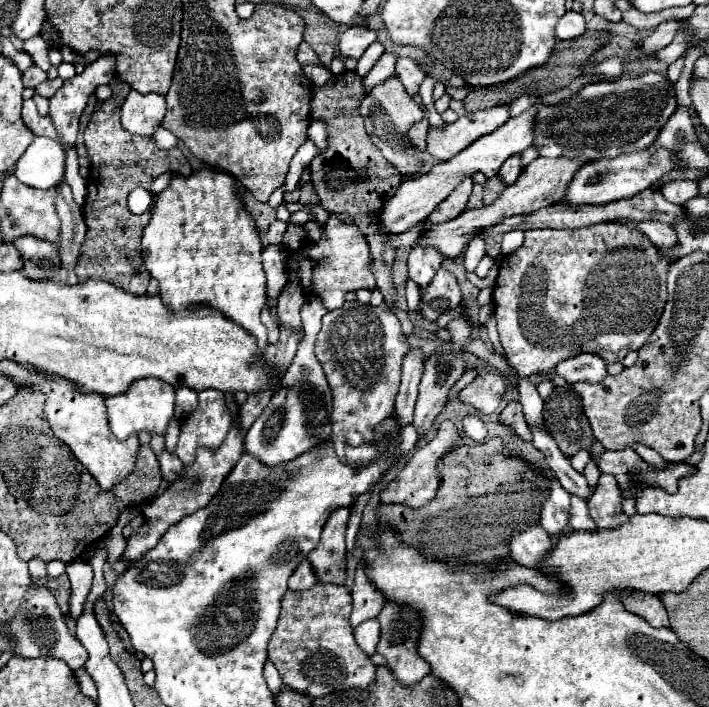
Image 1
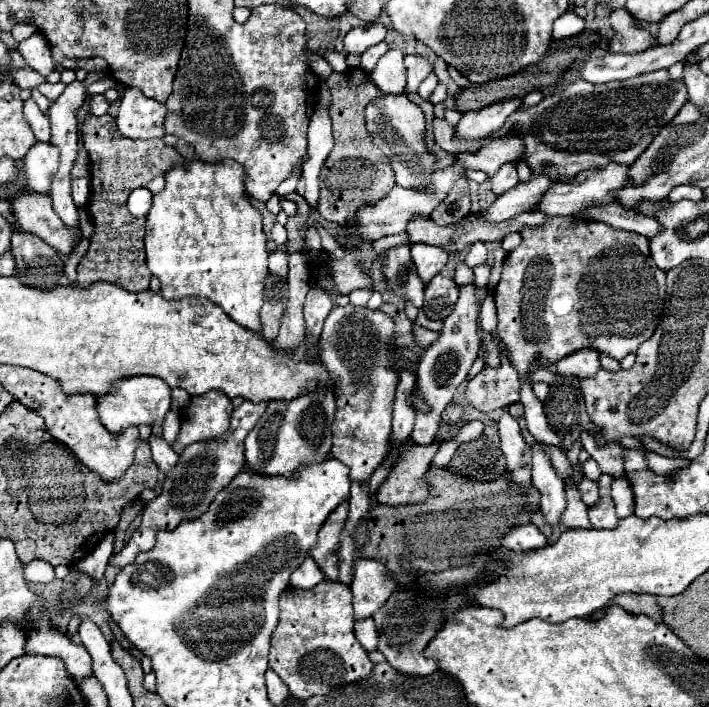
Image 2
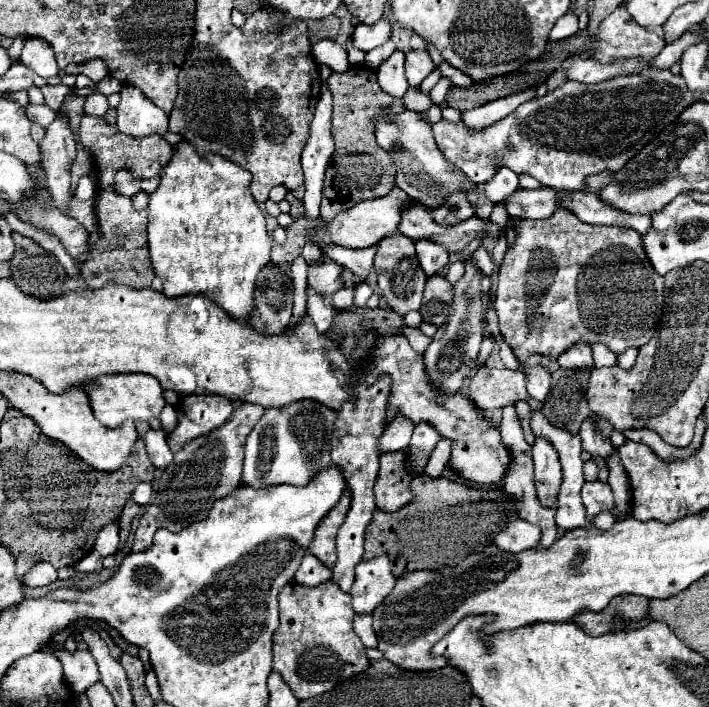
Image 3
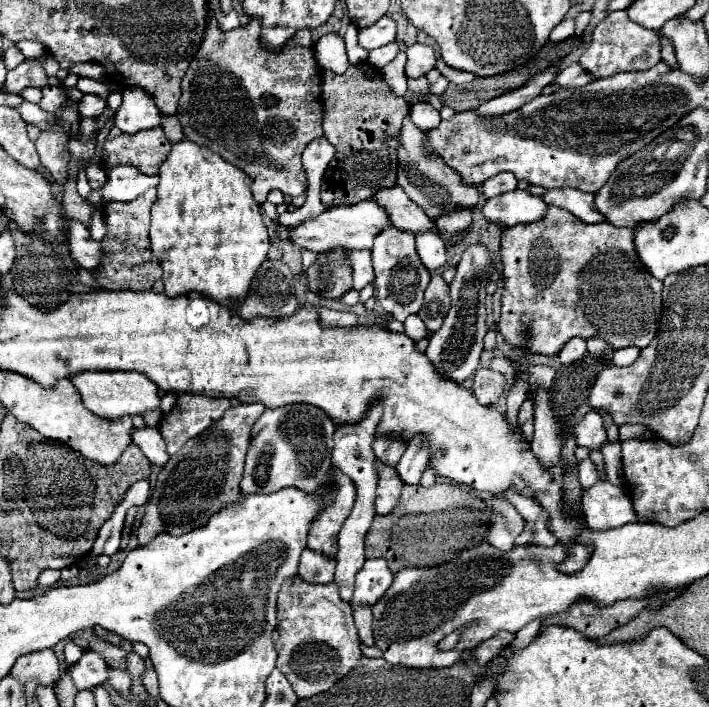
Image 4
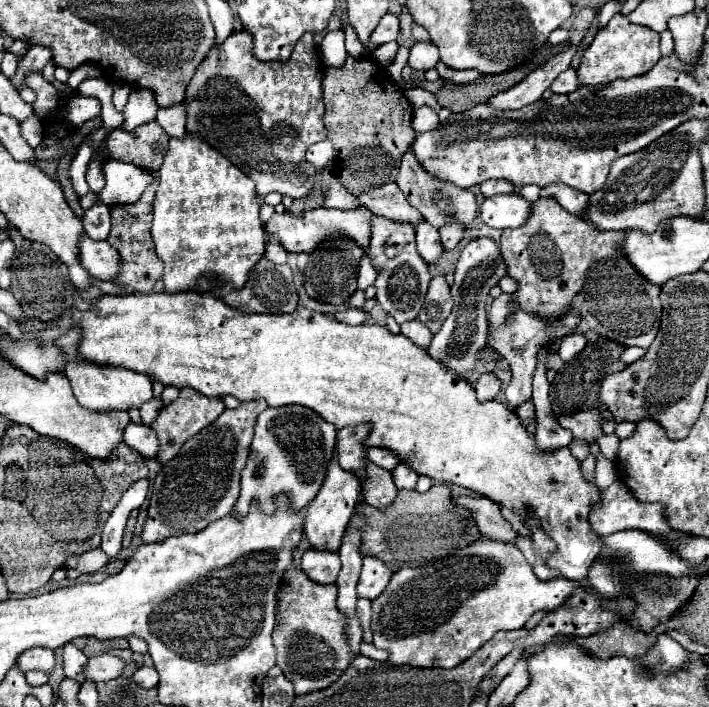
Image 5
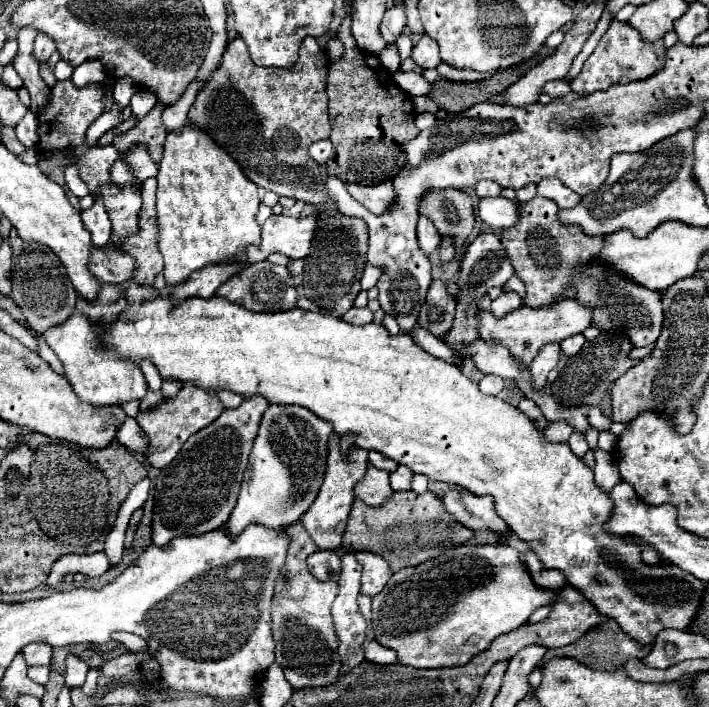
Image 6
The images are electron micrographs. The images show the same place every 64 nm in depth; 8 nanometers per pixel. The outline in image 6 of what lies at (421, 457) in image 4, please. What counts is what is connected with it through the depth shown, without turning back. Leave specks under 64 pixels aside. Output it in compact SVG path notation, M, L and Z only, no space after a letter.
M398 466L392 474L390 474L390 484L394 490L410 490L414 472L408 466Z

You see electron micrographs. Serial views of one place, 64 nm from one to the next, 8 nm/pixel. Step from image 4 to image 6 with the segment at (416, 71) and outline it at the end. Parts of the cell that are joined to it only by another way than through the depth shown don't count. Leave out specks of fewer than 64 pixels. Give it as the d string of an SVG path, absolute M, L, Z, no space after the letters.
M422 36L414 50L412 50L412 56L410 56L420 68L436 68L442 60L440 60L440 54L438 54L438 44L436 40L432 40L430 36Z

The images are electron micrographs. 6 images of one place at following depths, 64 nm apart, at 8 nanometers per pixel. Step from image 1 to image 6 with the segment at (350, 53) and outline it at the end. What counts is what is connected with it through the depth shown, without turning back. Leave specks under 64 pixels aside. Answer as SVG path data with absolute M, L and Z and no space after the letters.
M394 6L394 8L386 10L386 14L384 14L382 24L380 24L380 34L388 44L392 44L398 40L404 26L406 26L404 6Z

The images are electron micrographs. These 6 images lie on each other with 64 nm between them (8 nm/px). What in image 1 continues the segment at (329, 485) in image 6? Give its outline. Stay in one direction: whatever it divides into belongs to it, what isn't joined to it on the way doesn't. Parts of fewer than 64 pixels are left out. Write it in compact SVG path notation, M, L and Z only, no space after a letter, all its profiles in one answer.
M348 508L332 512L328 518L320 544L308 554L308 560L314 568L318 582L330 584L344 584L346 580L346 546L344 546L344 532L348 522Z

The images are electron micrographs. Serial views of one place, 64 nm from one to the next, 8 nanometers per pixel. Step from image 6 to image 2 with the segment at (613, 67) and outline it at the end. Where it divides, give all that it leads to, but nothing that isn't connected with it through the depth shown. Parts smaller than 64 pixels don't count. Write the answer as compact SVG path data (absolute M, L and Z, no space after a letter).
M614 10L608 16L608 20L610 20L610 26L614 28L614 38L610 42L612 52L636 54L656 44L654 36L646 28L634 24L634 20L628 16L626 10Z

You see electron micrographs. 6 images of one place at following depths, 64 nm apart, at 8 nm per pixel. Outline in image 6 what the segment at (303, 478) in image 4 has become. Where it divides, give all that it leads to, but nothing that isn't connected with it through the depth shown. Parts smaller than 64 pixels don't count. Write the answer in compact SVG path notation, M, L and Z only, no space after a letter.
M270 406L262 416L260 430L254 440L238 502L226 522L228 530L236 536L250 522L268 524L268 528L284 528L298 522L322 486L328 440L332 434L332 424L320 420L308 408Z

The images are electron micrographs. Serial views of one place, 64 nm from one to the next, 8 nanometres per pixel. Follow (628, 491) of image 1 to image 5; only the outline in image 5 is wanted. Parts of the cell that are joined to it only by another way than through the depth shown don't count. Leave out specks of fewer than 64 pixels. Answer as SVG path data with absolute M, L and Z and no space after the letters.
M588 408L584 412L578 412L576 416L558 418L558 422L566 430L570 430L574 434L574 440L582 440L586 444L592 444L600 436L604 436L604 432L602 432L602 416L600 416L598 408Z

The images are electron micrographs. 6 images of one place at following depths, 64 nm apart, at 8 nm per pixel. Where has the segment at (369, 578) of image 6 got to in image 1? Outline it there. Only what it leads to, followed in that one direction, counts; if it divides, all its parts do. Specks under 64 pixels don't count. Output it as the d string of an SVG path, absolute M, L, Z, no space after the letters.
M360 562L356 568L352 600L354 600L352 614L350 614L352 628L360 626L362 622L366 622L370 618L378 618L380 610L384 608L384 596L382 596L382 592L378 592L376 586L370 584L370 580L364 572L364 562Z

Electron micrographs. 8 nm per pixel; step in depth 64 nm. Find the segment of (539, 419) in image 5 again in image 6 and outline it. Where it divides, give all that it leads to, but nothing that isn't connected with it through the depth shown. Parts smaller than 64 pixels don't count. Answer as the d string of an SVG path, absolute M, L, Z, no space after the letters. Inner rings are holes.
M546 344L544 348L540 348L538 358L532 364L532 378L534 378L534 386L536 390L542 390L546 386L546 376L548 372L556 366L560 358L560 344ZM550 422L542 432L548 442L568 442L572 428L568 428L568 424L552 424Z

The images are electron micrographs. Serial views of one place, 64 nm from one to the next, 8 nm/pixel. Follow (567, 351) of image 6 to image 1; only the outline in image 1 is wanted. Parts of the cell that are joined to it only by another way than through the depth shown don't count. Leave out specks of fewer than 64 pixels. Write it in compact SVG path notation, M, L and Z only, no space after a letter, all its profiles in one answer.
M578 354L574 358L568 358L556 366L556 374L562 376L568 384L574 382L602 382L608 376L606 362L600 360L596 354Z

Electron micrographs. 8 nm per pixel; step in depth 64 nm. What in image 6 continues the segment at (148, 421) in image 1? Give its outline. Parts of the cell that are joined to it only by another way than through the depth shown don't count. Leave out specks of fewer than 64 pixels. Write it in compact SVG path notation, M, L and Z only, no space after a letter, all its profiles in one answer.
M74 312L64 324L46 330L42 336L64 364L64 376L82 402L92 406L122 406L124 402L142 400L146 396L148 382L142 370L132 368L132 364L124 364L124 360L116 360L114 352L104 352L98 344L100 330L90 322L86 314Z

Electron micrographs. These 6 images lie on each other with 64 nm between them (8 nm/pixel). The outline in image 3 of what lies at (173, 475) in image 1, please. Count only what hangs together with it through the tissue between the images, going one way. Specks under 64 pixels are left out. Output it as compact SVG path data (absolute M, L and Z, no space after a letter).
M150 430L144 434L142 440L144 440L148 456L156 468L164 470L174 462L174 454L168 448L168 442L166 442L166 436L162 430Z

